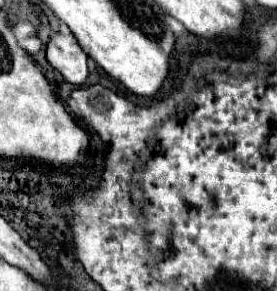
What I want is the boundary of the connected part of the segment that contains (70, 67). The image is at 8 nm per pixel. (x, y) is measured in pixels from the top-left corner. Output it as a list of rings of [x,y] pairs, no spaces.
[[[53,34],[47,44],[47,60],[71,84],[85,84],[89,78],[87,54],[71,34]]]

